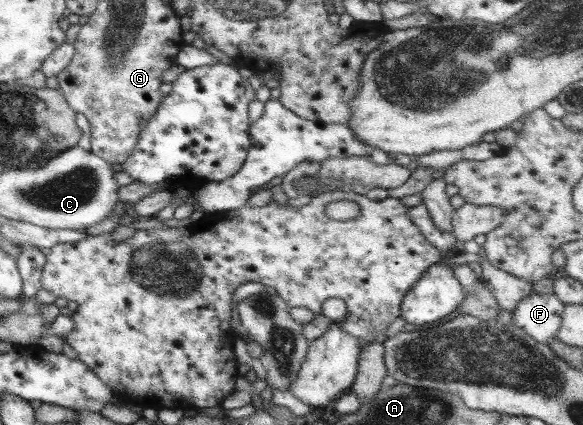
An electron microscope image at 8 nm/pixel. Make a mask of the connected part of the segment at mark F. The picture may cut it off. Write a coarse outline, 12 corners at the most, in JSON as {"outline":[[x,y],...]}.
{"outline":[[530,292],[511,322],[536,342],[557,335],[564,305],[554,292]]}

